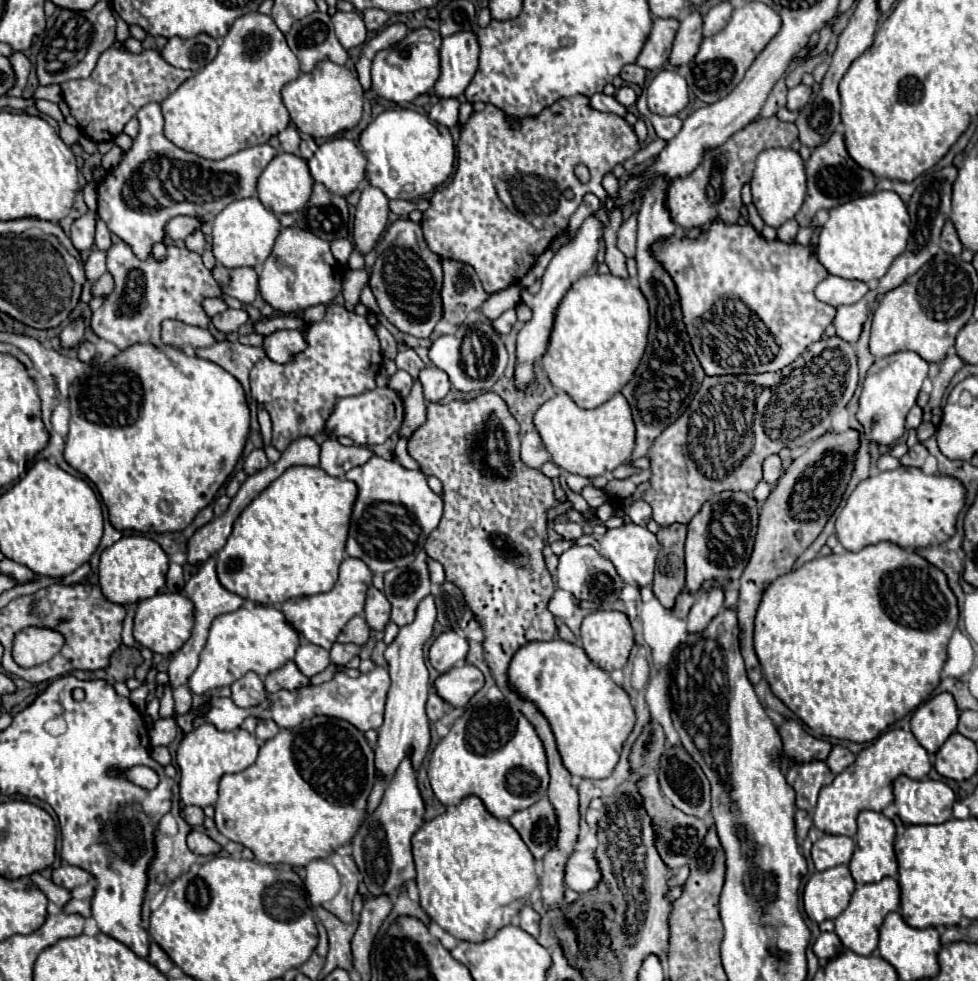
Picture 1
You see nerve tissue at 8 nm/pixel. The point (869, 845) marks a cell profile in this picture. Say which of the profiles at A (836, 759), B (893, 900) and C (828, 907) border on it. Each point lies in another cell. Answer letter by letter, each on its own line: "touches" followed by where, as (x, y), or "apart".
A: apart
B: touches (877, 881)
C: touches (851, 875)

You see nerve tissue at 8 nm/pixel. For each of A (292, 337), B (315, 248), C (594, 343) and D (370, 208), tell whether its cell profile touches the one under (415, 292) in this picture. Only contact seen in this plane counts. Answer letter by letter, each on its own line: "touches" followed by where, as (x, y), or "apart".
A: apart
B: apart
C: apart
D: touches (383, 232)

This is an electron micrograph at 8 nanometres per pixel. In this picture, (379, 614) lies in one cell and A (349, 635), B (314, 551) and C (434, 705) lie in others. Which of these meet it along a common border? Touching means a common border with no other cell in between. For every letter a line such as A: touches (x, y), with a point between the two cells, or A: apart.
A: touches (367, 623)
B: apart
C: apart

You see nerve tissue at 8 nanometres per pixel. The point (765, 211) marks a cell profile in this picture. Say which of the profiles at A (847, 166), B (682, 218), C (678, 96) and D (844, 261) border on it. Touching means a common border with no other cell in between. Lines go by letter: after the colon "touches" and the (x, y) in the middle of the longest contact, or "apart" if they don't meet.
A: touches (805, 192)
B: touches (760, 153)
C: apart
D: apart

